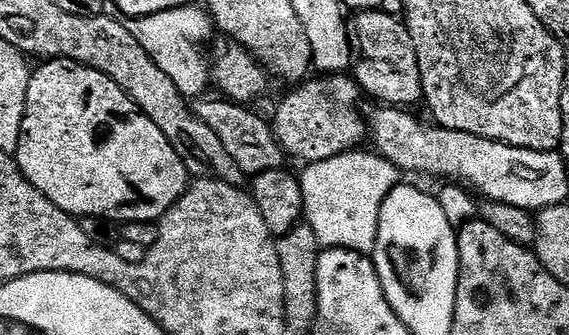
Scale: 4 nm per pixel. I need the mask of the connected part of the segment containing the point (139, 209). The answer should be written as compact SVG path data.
M47 59L30 73L28 98L16 159L18 169L40 194L75 218L99 216L125 223L161 221L163 214L185 194L186 163L164 138L160 126L136 106L136 102L112 78L75 60Z

